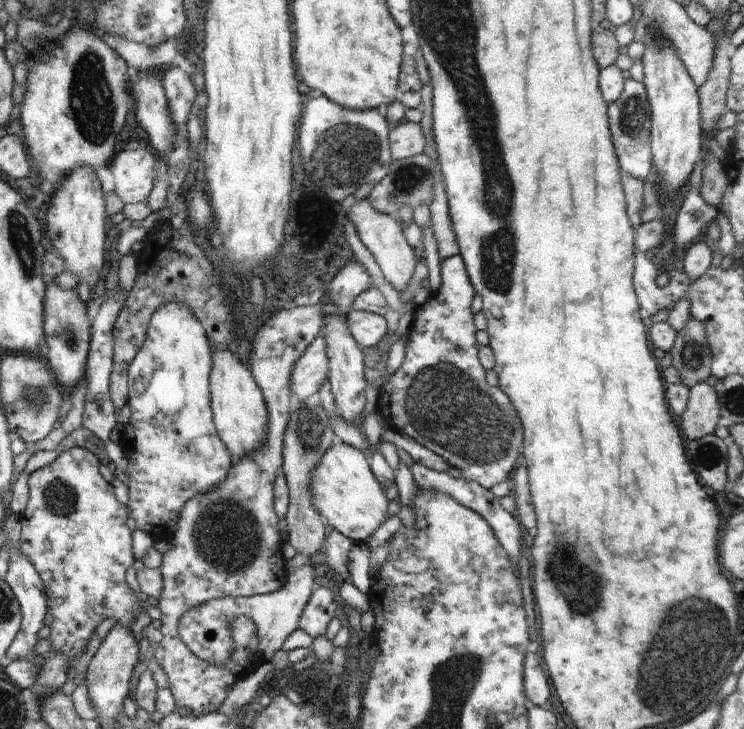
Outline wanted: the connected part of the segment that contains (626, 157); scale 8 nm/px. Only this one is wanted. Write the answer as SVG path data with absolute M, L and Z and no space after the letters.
M634 79L624 81L623 91L616 102L608 103L608 118L610 134L622 171L641 180L648 180L653 166L653 156L650 146L650 106L648 106L647 92L644 85Z

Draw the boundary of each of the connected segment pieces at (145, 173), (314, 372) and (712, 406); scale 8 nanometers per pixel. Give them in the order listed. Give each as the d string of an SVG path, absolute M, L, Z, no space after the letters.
M148 145L133 151L120 147L113 156L109 164L115 178L113 191L124 204L144 202L150 196L155 183L155 160Z
M322 336L316 337L295 362L289 384L293 399L303 402L310 398L319 392L322 383L329 377L326 347Z
M699 382L689 389L689 401L681 416L684 434L690 440L714 435L720 418L719 400L713 386Z

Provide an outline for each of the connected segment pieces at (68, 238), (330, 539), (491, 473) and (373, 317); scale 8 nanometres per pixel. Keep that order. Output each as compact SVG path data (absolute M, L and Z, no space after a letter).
M76 167L51 195L51 203L46 216L45 232L51 238L56 252L64 259L65 270L78 276L78 285L86 284L90 292L104 275L108 260L105 258L106 211L102 187L98 173L92 167Z
M330 524L327 525L326 532L324 548L326 548L327 564L334 572L338 572L345 582L350 583L350 573L347 569L348 553L355 542L346 538Z
M452 255L441 261L441 276L442 285L437 292L431 294L423 305L416 307L414 311L414 319L411 325L411 331L408 333L408 342L405 349L405 358L401 366L393 373L385 377L384 384L379 386L379 399L377 411L381 416L384 416L391 430L396 430L404 436L410 437L418 444L425 446L428 450L434 452L438 456L444 457L444 460L454 468L456 473L463 475L463 479L467 481L476 481L484 488L491 489L495 484L508 481L508 476L516 464L516 458L524 452L524 444L522 444L522 426L520 420L516 416L516 410L510 402L510 398L496 386L490 386L486 382L486 369L478 360L478 341L476 341L476 325L474 324L471 302L476 294L472 283L470 282L462 255Z
M351 309L347 314L349 331L363 347L375 347L386 336L386 319L383 315Z

